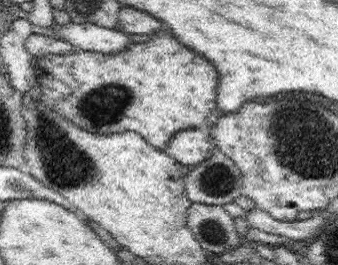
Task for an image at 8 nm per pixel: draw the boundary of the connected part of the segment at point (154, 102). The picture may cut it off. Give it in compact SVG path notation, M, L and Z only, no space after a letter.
M155 33L145 43L131 43L122 53L105 55L76 49L71 54L48 54L39 57L38 82L44 104L61 118L73 122L83 131L93 134L121 134L133 131L149 145L165 150L173 135L205 126L213 109L217 109L219 73L201 55L181 47L167 33Z

